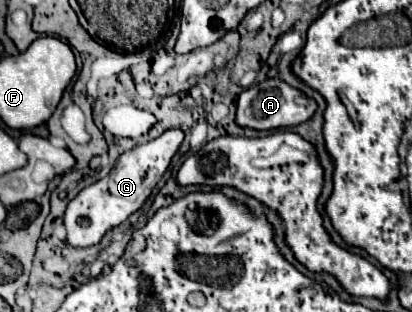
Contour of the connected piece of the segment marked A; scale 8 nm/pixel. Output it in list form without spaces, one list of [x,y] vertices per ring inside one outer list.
[[[265,79],[265,81],[245,89],[239,95],[239,101],[237,101],[237,125],[259,129],[259,131],[279,129],[279,127],[293,127],[293,125],[299,125],[299,123],[311,119],[315,109],[317,109],[315,99],[309,99],[299,89],[287,85],[281,79]]]

